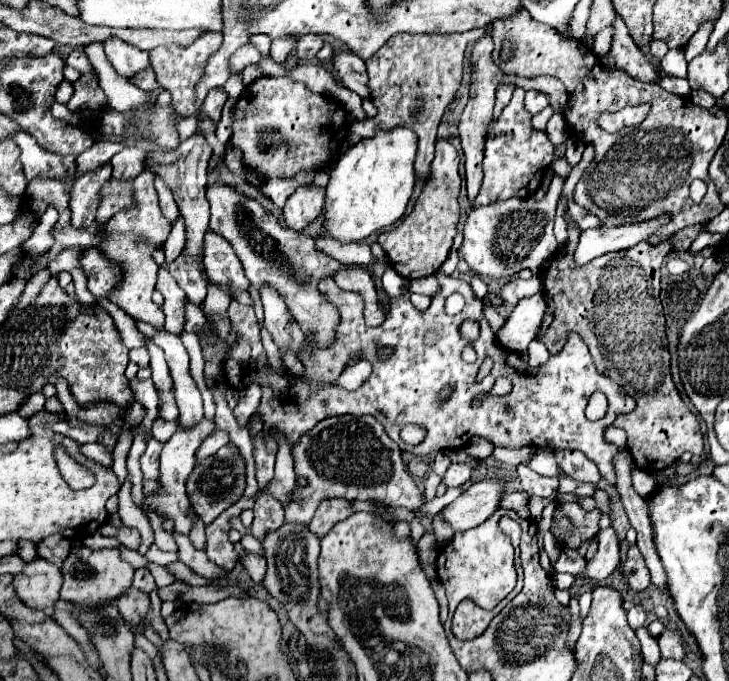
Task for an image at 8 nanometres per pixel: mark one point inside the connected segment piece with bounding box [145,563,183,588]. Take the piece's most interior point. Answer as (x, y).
(162, 578)

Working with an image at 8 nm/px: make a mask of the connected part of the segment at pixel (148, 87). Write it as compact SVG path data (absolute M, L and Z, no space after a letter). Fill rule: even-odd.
M150 66L150 68L144 68L142 72L136 72L134 76L128 78L128 82L134 84L134 86L138 86L138 88L142 88L142 90L146 90L146 92L152 92L152 94L160 94L160 92L164 90L164 88L158 84L152 66Z

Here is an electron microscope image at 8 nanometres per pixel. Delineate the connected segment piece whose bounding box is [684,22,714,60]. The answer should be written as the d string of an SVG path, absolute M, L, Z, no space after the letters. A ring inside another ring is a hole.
M706 22L706 24L700 24L700 28L698 28L698 32L690 38L690 42L688 42L688 48L684 48L684 54L686 54L686 60L692 60L694 56L698 56L704 48L706 48L706 42L708 42L708 38L710 38L710 34L712 34L712 22Z

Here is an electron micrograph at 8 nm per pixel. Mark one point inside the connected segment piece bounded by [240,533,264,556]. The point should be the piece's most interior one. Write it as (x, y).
(250, 544)

